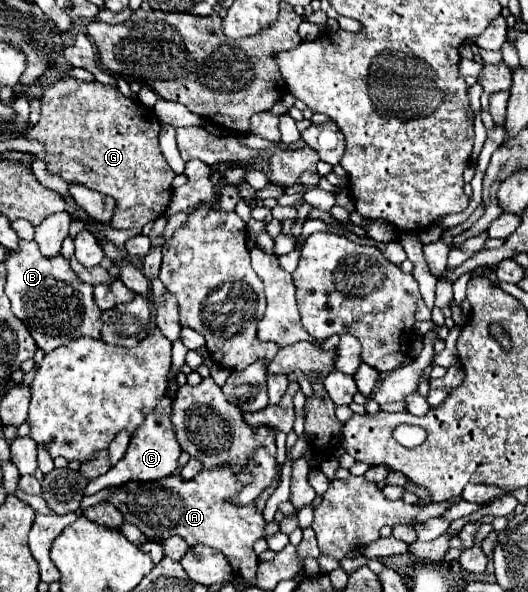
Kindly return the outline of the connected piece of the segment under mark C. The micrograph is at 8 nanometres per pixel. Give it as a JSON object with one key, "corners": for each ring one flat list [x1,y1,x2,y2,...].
{"corners":[[168,396,160,398,154,410,146,410,144,422,132,434,132,440,130,440,130,446,128,446,128,452,124,454,124,458,116,466,112,466,106,474,102,474,100,478,90,480,86,486,86,494,96,494,102,488,118,486,118,484,124,484,126,480,150,482,150,480,162,480,162,478,174,474,178,468,178,458,182,454,182,448,176,440,176,432,170,422,170,414,172,414,172,400]]}

